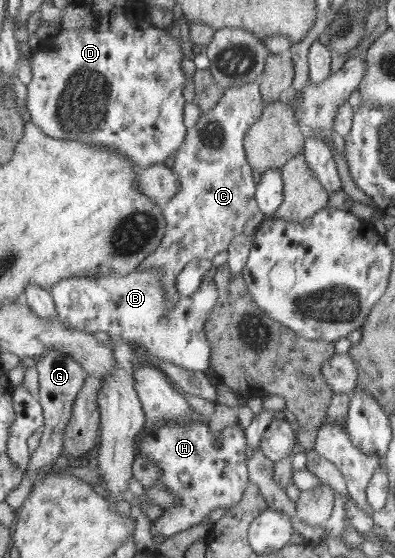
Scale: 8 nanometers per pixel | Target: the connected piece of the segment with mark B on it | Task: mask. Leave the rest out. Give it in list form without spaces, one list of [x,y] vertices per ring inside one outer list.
[[[159,268],[133,272],[125,277],[66,278],[59,281],[51,292],[58,317],[67,329],[89,333],[104,331],[114,342],[147,346],[152,354],[175,365],[204,372],[212,365],[212,346],[206,325],[220,297],[215,281],[214,271],[208,273],[203,285],[194,294],[180,297],[174,307],[166,307],[163,270]]]

